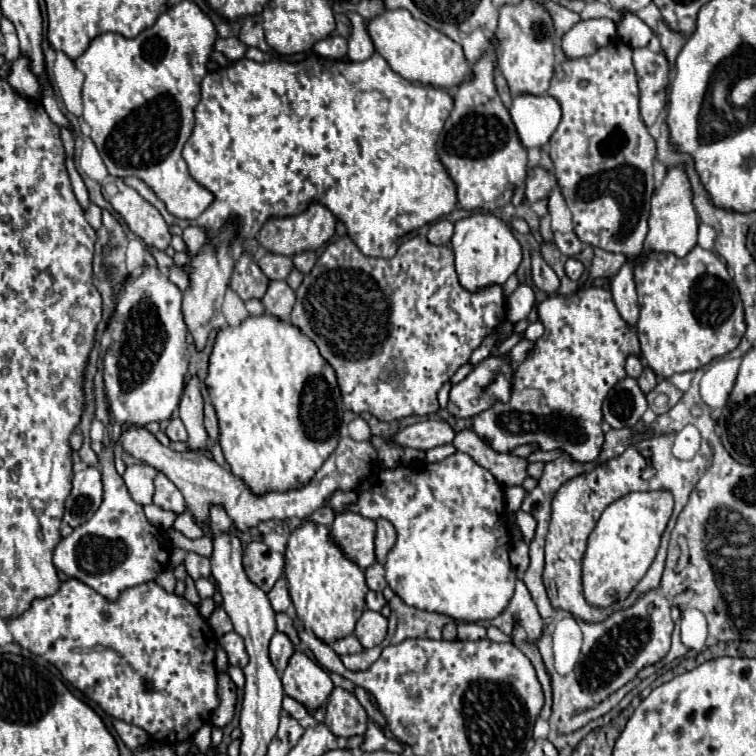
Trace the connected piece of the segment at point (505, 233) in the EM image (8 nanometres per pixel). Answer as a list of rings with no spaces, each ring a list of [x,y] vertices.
[[[472,214],[458,220],[454,224],[452,248],[456,254],[458,280],[470,292],[478,292],[494,284],[504,284],[522,262],[522,246],[514,238],[512,228],[494,214]]]

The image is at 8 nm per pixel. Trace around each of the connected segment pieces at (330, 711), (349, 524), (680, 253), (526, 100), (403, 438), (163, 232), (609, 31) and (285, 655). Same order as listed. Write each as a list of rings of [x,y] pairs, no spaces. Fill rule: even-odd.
[[[334,688],[326,708],[326,726],[340,738],[362,736],[368,716],[356,696],[344,688]]]
[[[344,512],[334,518],[330,536],[342,554],[358,564],[362,570],[374,564],[374,520],[368,520],[354,512]]]
[[[672,168],[662,186],[652,196],[652,210],[648,218],[650,232],[644,242],[644,250],[648,252],[672,252],[676,258],[684,258],[694,246],[698,238],[698,216],[692,206],[692,192],[688,178],[682,168]]]
[[[516,96],[510,116],[524,148],[542,148],[560,124],[560,104],[552,96]]]
[[[424,420],[412,426],[406,426],[402,432],[398,432],[394,438],[394,442],[402,444],[402,446],[410,446],[416,450],[430,450],[442,444],[450,444],[454,440],[456,432],[454,428],[444,422],[444,420]]]
[[[106,176],[102,182],[102,196],[124,218],[128,228],[146,242],[146,246],[156,250],[166,250],[170,246],[172,236],[160,212],[120,178]]]
[[[608,18],[596,20],[580,20],[570,32],[562,38],[562,52],[566,58],[582,58],[590,56],[600,48],[606,46],[616,36],[616,24]]]
[[[276,632],[274,638],[270,640],[270,660],[278,672],[284,672],[292,652],[294,652],[294,646],[288,640],[288,636],[282,632]]]

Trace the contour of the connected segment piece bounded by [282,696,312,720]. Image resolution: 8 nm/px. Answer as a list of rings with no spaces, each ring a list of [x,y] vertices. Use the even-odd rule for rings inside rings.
[[[284,696],[282,708],[284,708],[292,718],[296,718],[296,720],[302,720],[302,718],[306,718],[306,716],[312,714],[312,710],[306,710],[306,706],[302,706],[298,700],[294,700],[294,698],[290,698],[290,696]]]

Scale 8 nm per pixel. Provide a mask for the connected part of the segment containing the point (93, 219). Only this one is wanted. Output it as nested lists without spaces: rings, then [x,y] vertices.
[[[90,204],[90,208],[86,210],[86,220],[88,220],[88,224],[90,224],[94,230],[98,230],[98,228],[102,226],[100,212],[102,212],[102,210],[100,210],[96,204]]]

